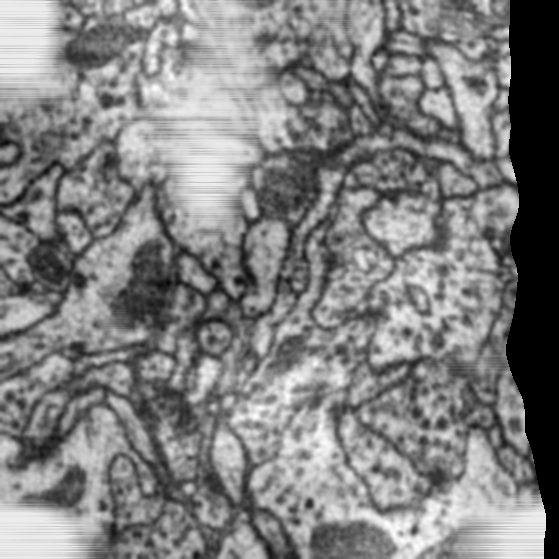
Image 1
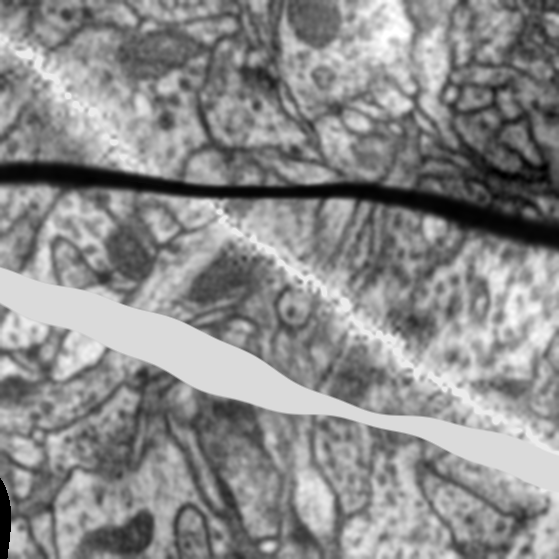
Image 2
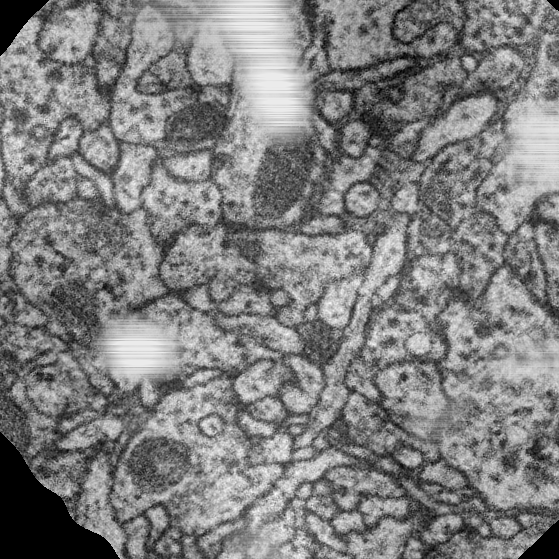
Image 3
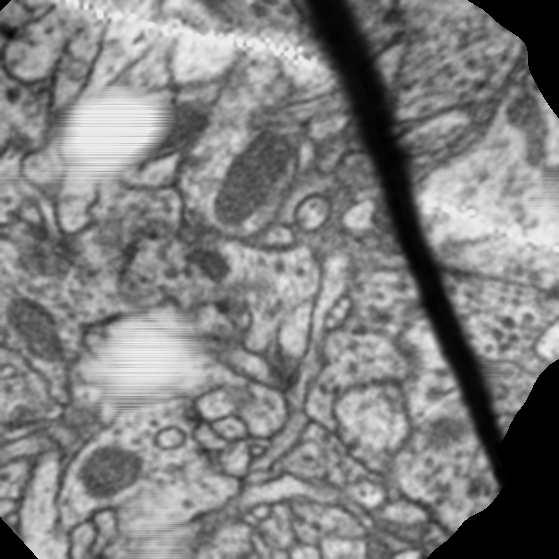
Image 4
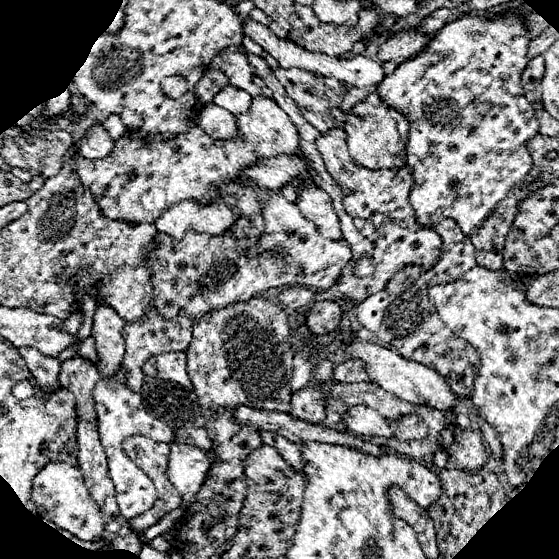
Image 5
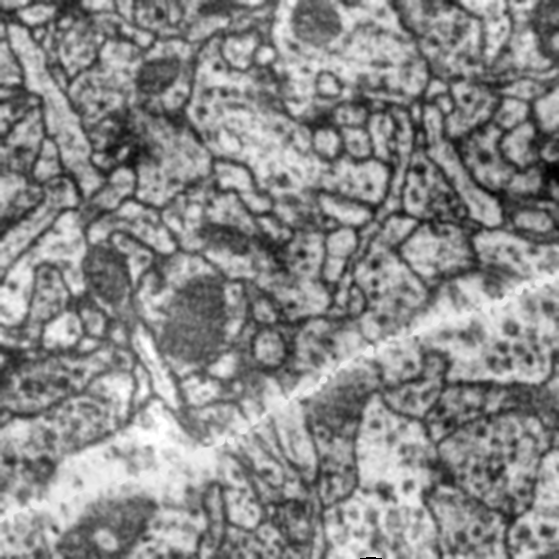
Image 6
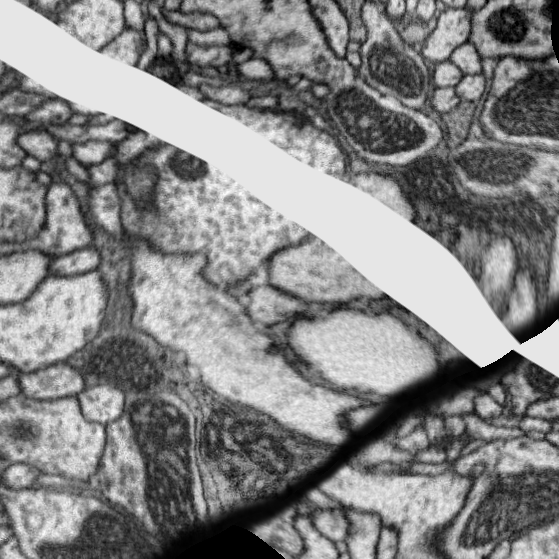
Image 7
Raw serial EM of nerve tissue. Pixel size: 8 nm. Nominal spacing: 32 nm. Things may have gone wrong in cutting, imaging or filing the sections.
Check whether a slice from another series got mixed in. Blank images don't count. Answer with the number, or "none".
7

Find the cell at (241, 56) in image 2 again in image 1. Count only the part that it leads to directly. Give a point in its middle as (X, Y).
(164, 33)

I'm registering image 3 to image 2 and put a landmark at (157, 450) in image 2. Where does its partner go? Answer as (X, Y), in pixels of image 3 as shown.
(339, 45)

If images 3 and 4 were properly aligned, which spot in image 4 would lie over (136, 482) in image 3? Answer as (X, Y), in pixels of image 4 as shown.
(84, 488)

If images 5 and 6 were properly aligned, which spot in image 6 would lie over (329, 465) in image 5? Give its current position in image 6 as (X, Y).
(159, 433)

